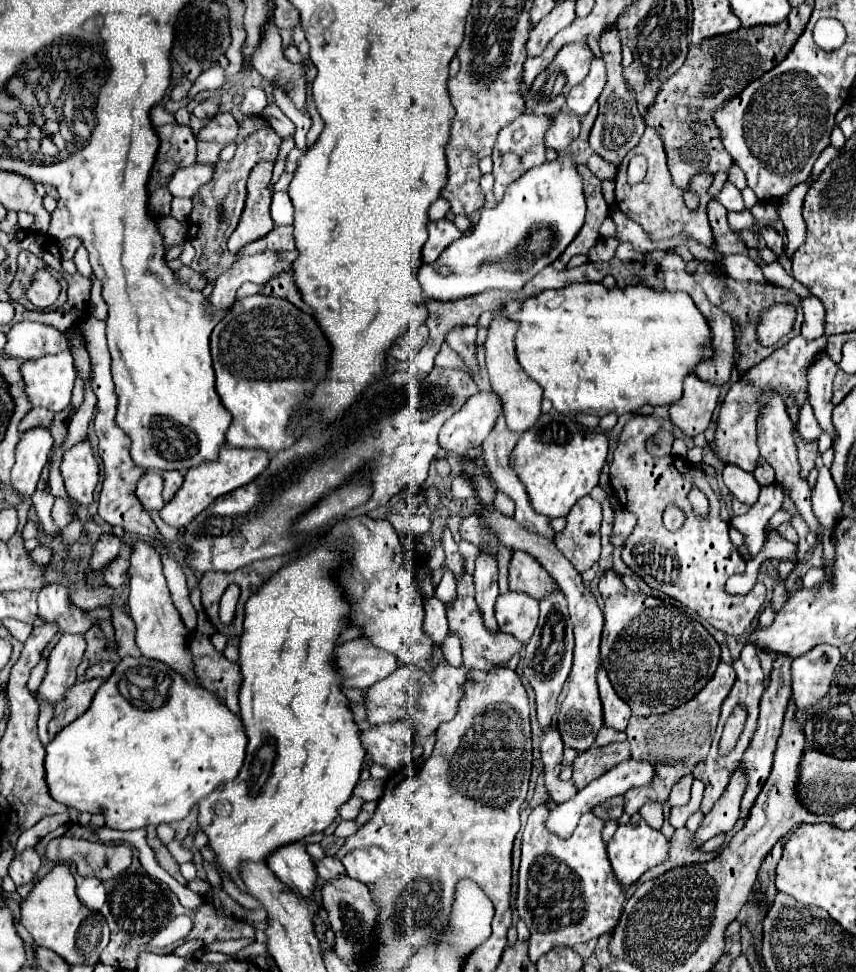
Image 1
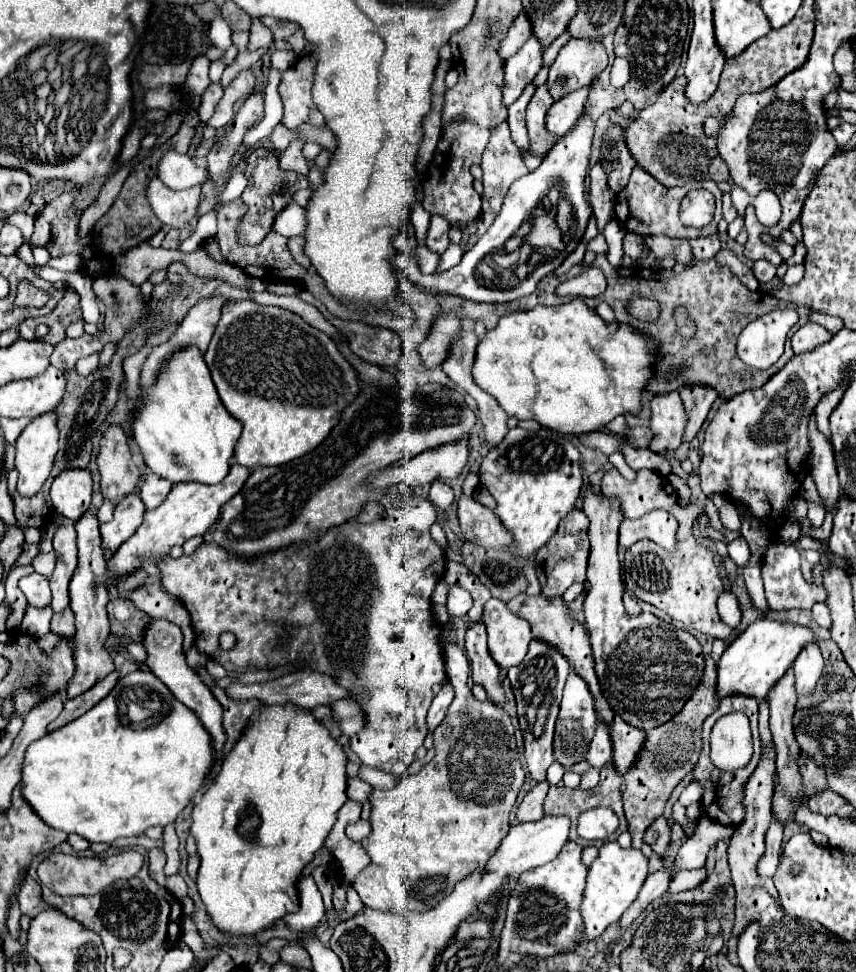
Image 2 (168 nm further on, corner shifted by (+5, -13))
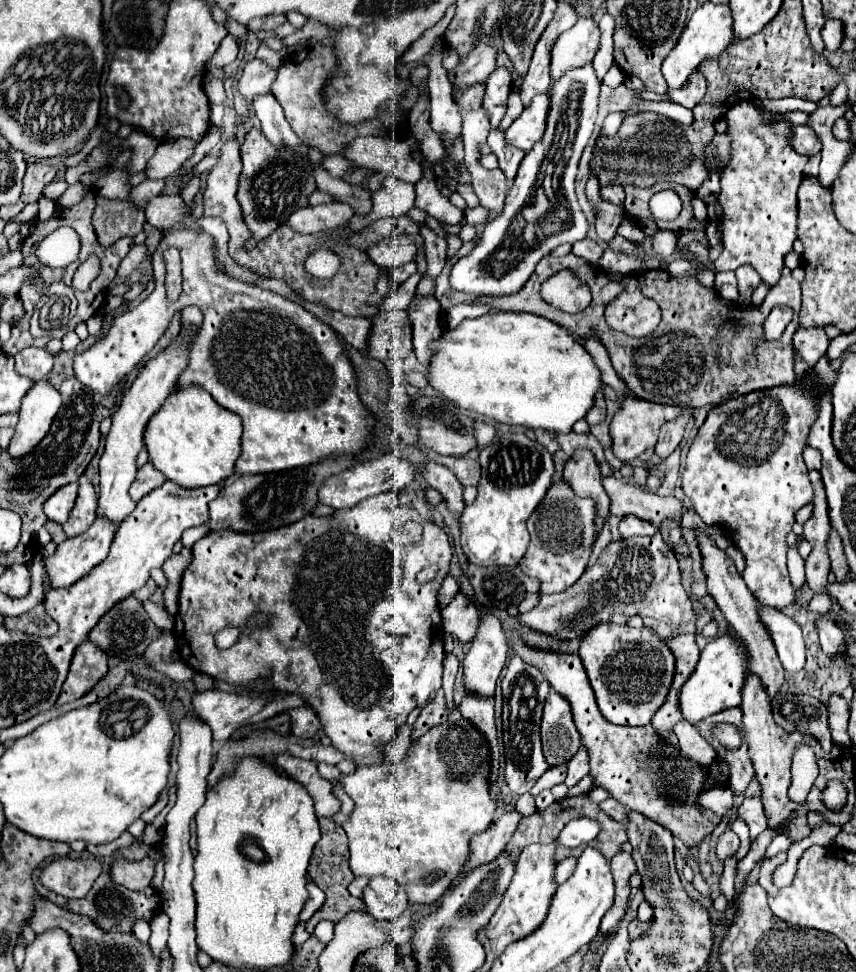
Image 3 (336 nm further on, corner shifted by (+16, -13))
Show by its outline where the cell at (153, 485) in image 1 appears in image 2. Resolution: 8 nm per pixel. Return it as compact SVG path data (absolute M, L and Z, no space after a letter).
M131 494L121 504L117 504L113 520L101 526L101 544L103 550L113 554L129 536L135 534L135 530L145 520L145 504L139 494Z

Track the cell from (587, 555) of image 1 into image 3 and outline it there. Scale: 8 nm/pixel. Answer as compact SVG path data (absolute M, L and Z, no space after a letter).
M566 480L552 482L544 500L528 518L530 544L520 560L522 572L542 582L542 592L562 592L582 576L596 542L596 512L594 500L576 496Z

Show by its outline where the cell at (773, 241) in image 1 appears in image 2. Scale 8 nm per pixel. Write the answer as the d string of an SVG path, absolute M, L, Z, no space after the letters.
M757 260L753 264L753 274L759 282L769 282L775 276L775 266L769 264L769 260Z

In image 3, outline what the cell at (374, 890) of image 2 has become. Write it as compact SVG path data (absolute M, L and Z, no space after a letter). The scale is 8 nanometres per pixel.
M376 876L368 882L362 896L366 910L376 920L396 920L408 906L408 896L394 880Z

